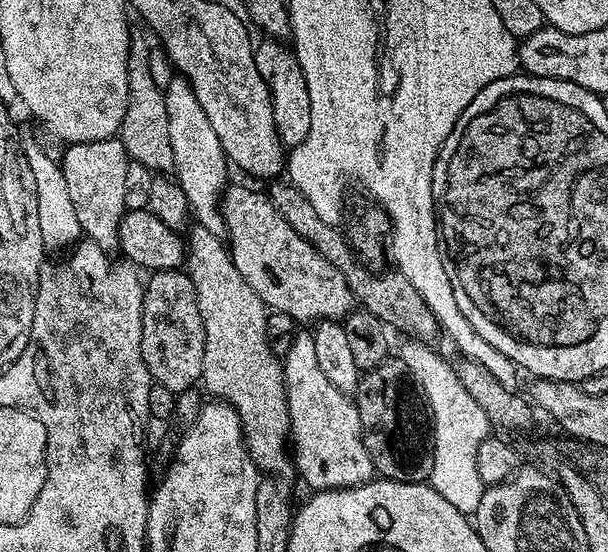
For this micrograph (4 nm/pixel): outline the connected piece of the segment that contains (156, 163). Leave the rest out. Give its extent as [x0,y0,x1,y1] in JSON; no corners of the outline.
[117,31,175,175]

